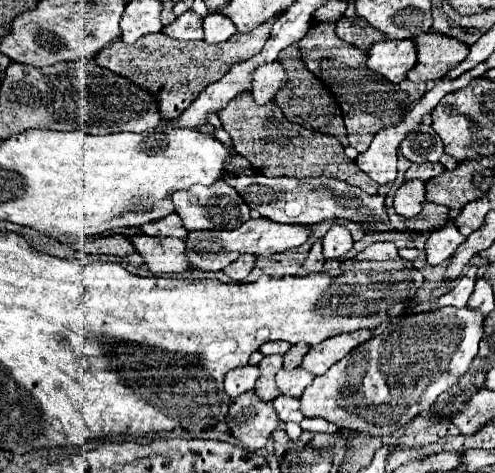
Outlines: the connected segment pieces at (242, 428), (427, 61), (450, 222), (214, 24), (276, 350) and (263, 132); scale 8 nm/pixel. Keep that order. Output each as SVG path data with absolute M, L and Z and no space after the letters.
M248 390L230 402L226 424L244 448L258 450L264 448L266 440L276 430L278 416L272 402L264 402L254 390Z
M426 32L412 40L416 44L416 64L408 72L408 80L412 82L440 80L468 54L466 44L438 32Z
M448 218L446 224L438 230L432 230L428 240L426 240L426 256L428 256L428 264L440 264L446 258L450 258L454 254L454 250L466 240L466 236L460 234L460 230L456 228L454 218Z
M208 14L204 18L204 40L206 42L224 42L226 38L230 38L236 32L236 24L234 22L224 22L222 14Z
M266 342L260 346L260 352L266 356L266 354L284 354L286 350L290 348L288 342Z
M240 92L234 100L228 102L228 106L220 108L218 118L222 122L222 128L230 134L234 142L234 150L244 156L260 174L266 176L294 176L294 178L306 178L318 174L318 164L324 164L324 170L332 176L346 180L352 186L364 188L368 194L378 192L378 184L370 180L354 160L350 160L344 154L344 146L336 140L336 136L328 136L322 132L306 130L294 122L288 122L282 114L282 110L270 102L270 104L256 104L250 96L250 92Z

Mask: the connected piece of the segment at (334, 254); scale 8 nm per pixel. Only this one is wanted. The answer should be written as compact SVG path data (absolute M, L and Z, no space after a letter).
M336 222L334 226L330 226L326 236L322 238L324 256L326 258L340 258L352 248L352 242L354 240L350 238L350 230L346 228L346 224L344 222Z

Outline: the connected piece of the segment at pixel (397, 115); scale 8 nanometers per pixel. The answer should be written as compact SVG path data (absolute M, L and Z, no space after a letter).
M330 22L312 24L306 36L298 42L298 50L304 66L334 94L336 102L340 104L350 146L356 148L358 152L364 152L370 146L370 140L378 130L398 124L406 114L408 94L402 92L396 84L370 72L364 62L366 52L354 48L348 42L342 42L334 34L334 24Z

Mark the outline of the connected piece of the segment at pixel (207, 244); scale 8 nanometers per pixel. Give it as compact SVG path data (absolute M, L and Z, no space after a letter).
M258 218L258 220L248 220L244 222L238 230L200 230L200 232L188 232L186 236L186 260L190 262L190 266L204 270L204 272L218 272L224 270L230 262L234 262L240 254L248 252L248 254L276 254L276 252L284 252L286 248L296 248L300 244L306 242L306 238L310 236L310 230L304 226L288 226L288 224L278 224L266 218Z

